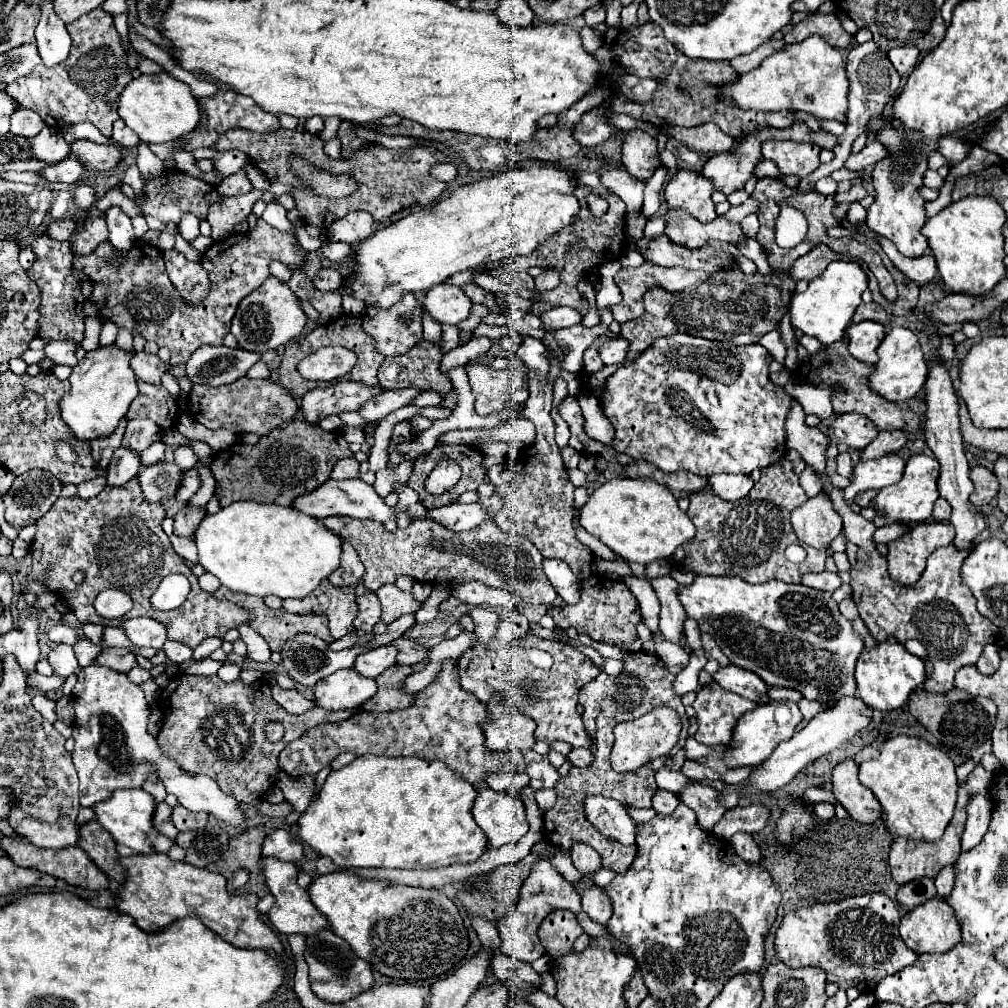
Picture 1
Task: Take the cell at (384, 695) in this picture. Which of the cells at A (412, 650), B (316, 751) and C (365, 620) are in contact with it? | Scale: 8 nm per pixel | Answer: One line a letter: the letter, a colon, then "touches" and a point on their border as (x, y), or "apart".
A: touches (406, 665)
B: touches (391, 710)
C: apart

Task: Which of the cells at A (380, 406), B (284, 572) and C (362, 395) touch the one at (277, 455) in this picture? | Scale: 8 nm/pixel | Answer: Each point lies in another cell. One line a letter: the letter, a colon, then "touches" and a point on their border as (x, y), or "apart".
A: apart
B: touches (259, 501)
C: touches (310, 422)

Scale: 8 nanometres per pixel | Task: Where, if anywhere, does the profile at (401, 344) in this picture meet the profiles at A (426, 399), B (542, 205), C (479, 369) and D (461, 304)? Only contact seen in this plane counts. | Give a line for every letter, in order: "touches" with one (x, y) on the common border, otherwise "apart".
A: apart
B: touches (394, 303)
C: apart
D: touches (421, 304)

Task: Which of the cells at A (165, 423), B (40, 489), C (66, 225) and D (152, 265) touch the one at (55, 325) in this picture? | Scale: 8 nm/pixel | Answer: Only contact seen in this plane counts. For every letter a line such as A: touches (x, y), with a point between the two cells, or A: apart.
A: apart
B: apart
C: touches (54, 238)
D: touches (72, 259)

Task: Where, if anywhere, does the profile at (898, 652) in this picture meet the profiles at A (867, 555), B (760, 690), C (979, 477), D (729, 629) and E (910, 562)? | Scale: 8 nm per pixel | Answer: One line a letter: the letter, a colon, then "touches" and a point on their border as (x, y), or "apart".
A: touches (894, 640)
B: apart
C: apart
D: touches (854, 671)
E: apart

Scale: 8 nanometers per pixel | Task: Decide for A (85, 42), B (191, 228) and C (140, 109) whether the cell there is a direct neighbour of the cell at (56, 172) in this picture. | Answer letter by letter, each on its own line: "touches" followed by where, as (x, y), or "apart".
A: apart
B: apart
C: apart

